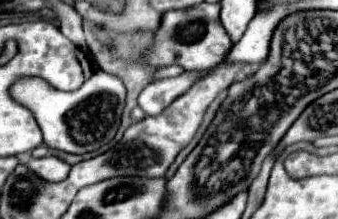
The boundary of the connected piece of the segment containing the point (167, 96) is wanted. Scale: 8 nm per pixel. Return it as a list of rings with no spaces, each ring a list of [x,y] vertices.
[[[184,71],[178,77],[170,77],[170,79],[160,79],[150,83],[138,97],[138,105],[147,116],[160,115],[176,97],[184,95],[184,91],[188,91],[196,79],[202,79],[204,75],[208,75],[206,71]]]

